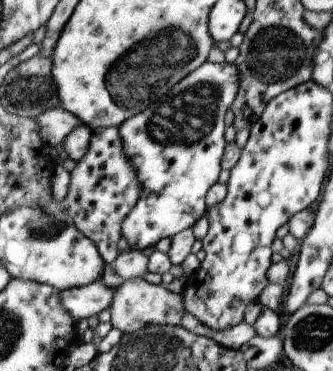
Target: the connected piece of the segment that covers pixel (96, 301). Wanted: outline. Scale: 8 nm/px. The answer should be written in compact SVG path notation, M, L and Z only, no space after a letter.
M100 280L83 287L58 290L60 305L66 309L66 313L79 321L97 315L100 311L108 309L111 299L111 289L103 285Z

